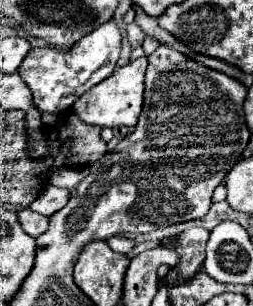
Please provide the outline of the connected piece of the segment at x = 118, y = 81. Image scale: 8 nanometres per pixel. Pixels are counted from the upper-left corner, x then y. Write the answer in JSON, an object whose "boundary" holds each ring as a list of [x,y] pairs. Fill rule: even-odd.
{"boundary":[[[139,57],[131,61],[129,65],[117,69],[113,75],[109,75],[105,81],[97,83],[89,93],[81,95],[77,103],[73,105],[73,111],[79,115],[81,121],[89,125],[99,125],[99,127],[135,127],[141,105],[143,105],[143,75],[147,69],[147,57]]]}

